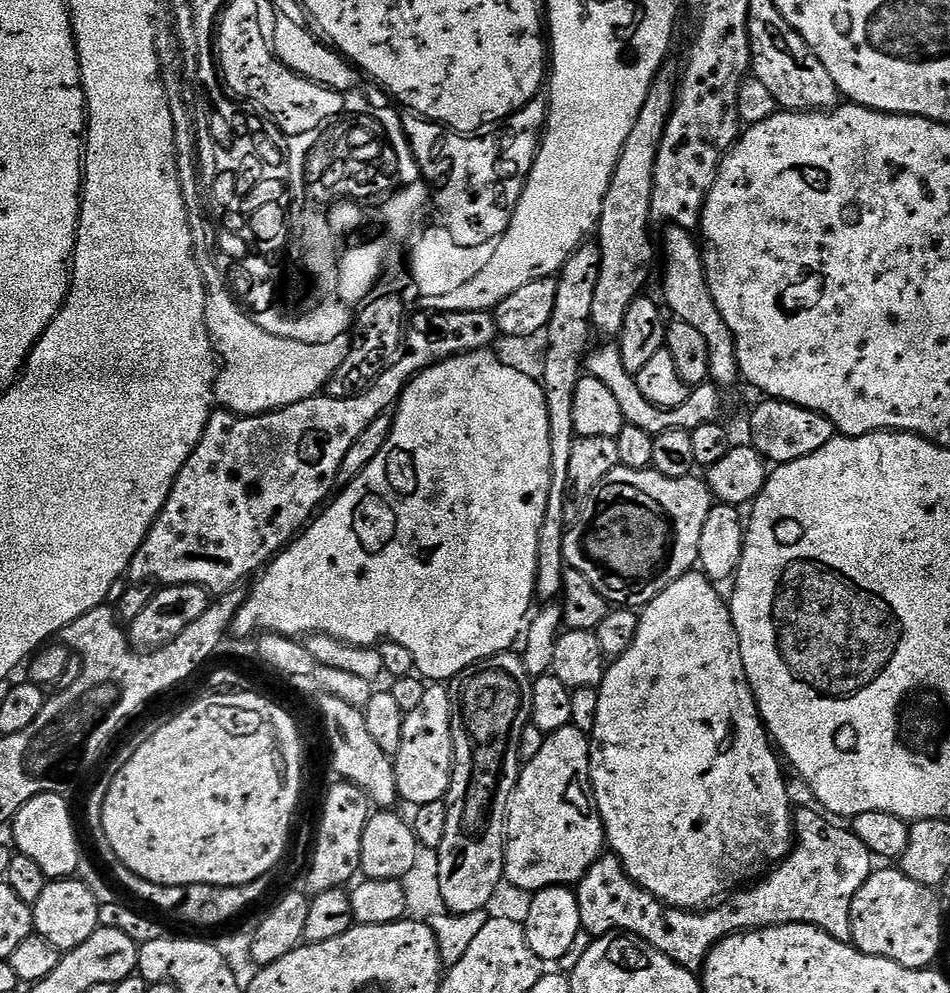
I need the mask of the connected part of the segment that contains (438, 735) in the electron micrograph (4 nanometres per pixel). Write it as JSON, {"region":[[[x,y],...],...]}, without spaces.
{"region":[[[443,683],[425,687],[422,702],[404,714],[402,742],[394,757],[396,790],[401,801],[419,806],[444,800],[452,784],[452,694]]]}

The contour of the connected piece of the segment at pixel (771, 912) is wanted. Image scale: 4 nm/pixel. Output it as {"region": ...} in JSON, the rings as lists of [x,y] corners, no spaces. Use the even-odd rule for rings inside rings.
{"region":[[[797,807],[795,809],[794,843],[787,858],[775,865],[759,882],[729,895],[723,903],[711,910],[673,908],[665,904],[663,900],[647,892],[641,884],[633,882],[624,871],[623,862],[616,855],[601,854],[594,862],[594,866],[590,866],[590,870],[574,888],[580,911],[581,929],[587,935],[589,932],[589,937],[592,938],[609,934],[627,934],[638,940],[645,940],[647,944],[654,946],[662,954],[666,954],[666,958],[670,958],[678,966],[694,973],[699,973],[703,969],[704,961],[707,960],[717,942],[721,940],[722,934],[731,934],[737,930],[777,928],[783,924],[813,924],[815,928],[822,929],[836,940],[851,941],[850,910],[854,902],[854,894],[862,890],[862,886],[872,875],[874,857],[868,851],[868,847],[856,837],[855,832],[847,827],[844,829],[831,824],[831,822],[836,822],[825,818],[815,807],[812,808]]]}

